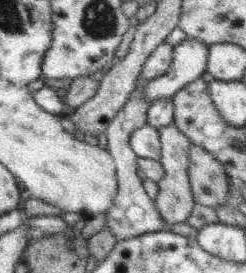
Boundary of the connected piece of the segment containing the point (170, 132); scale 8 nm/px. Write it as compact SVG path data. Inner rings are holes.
M173 123L159 128L159 139L161 142L160 164L164 167L164 176L160 182L158 195L155 199L155 205L160 216L165 222L167 230L172 230L174 224L179 222L188 222L188 217L192 212L195 200L191 193L189 182L189 150L191 147L190 139Z

